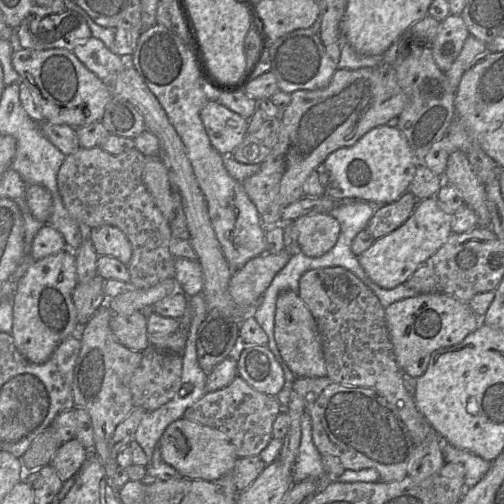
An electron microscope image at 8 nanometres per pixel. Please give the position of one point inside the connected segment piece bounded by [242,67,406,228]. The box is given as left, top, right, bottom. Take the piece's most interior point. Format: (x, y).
(316, 123)

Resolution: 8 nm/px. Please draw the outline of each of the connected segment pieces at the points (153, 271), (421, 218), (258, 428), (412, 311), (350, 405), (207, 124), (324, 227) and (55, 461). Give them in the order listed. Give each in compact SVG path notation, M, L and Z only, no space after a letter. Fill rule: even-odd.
M100 146L80 147L76 152L67 155L57 173L57 186L63 205L70 216L79 224L90 229L102 225L119 228L131 244L132 256L128 264L130 287L148 289L158 283L175 278L175 258L169 250L172 233L169 221L165 219L155 205L142 179L145 156L136 148L113 155Z
M435 197L420 200L409 218L396 230L375 240L361 255L359 263L378 286L392 289L408 278L429 259L452 234L452 215L442 209Z
M239 375L226 387L207 392L186 409L183 417L223 432L236 449L238 457L259 455L272 439L272 427L282 406L276 396L258 392Z
M419 293L396 301L385 308L384 316L395 360L403 373L414 378L425 372L432 353L460 343L481 324L469 304L444 293Z
M327 376L296 377L291 388L302 397L311 417L312 439L320 454L338 457L345 469L375 469L384 482L408 475L415 444L396 407L377 390L342 385Z
M208 100L200 111L200 117L212 146L221 155L231 155L248 134L248 119L217 100Z
M309 214L287 223L292 223L297 230L299 250L312 258L320 257L331 250L340 233L339 222L329 214Z
M74 438L60 445L49 465L64 483L80 471L88 458L89 450Z

